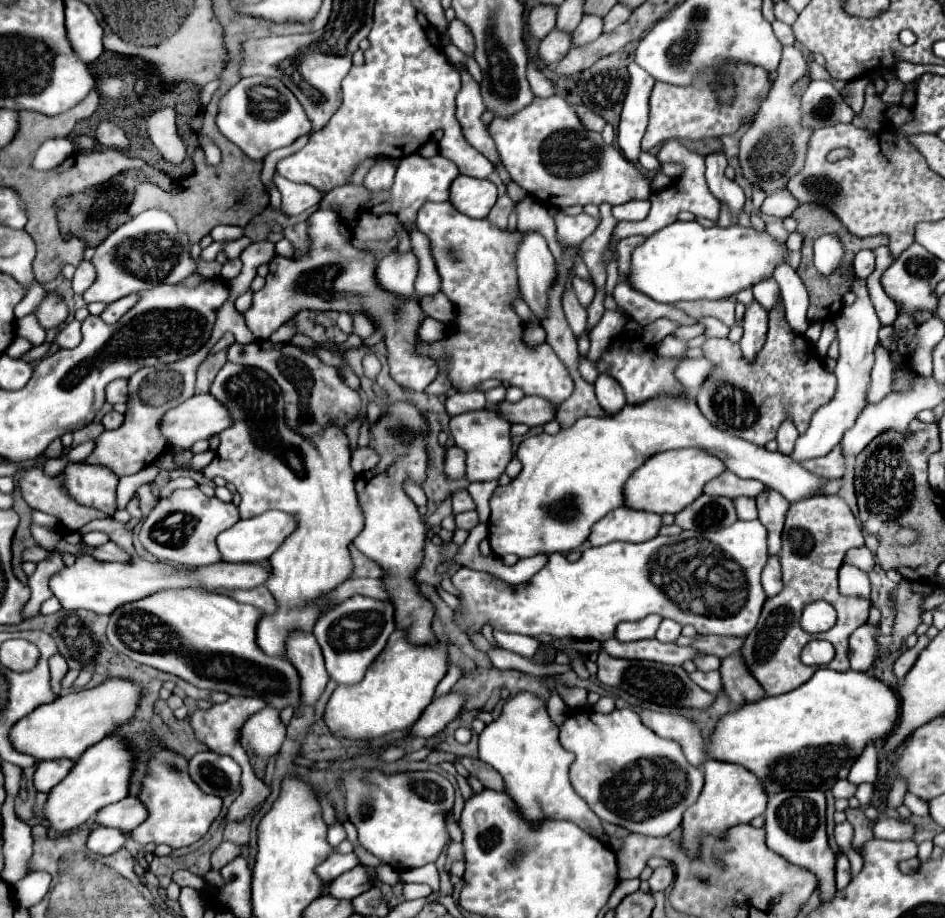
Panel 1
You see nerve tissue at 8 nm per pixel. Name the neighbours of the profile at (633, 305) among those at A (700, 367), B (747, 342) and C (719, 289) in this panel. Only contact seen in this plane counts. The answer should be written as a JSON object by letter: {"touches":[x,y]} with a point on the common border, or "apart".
{"A":"apart","B":"apart","C":{"touches":[645,295]}}

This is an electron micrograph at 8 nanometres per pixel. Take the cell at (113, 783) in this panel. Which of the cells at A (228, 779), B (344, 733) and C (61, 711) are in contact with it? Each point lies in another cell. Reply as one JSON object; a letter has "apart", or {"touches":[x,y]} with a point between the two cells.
{"A":"apart","B":"apart","C":{"touches":[91,745]}}

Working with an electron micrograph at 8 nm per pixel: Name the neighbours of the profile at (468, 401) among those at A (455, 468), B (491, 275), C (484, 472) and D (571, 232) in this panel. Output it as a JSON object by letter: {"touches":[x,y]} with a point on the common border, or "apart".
{"A":"apart","B":{"touches":[466,391]},"C":{"touches":[468,411]},"D":"apart"}

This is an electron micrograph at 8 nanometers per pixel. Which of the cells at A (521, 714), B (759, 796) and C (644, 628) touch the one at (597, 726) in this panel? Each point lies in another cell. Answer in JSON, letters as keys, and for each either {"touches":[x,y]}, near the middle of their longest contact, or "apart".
{"A":{"touches":[570,780]},"B":{"touches":[697,797]},"C":"apart"}

